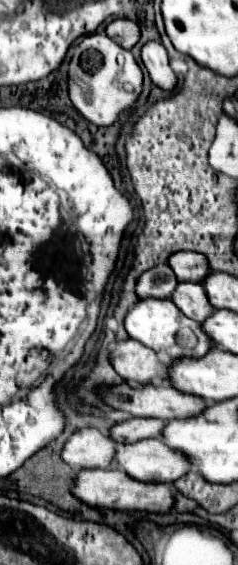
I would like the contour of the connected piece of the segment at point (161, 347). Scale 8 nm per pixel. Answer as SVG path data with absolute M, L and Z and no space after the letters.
M140 299L130 313L126 315L126 331L132 339L150 347L156 353L162 353L170 359L192 357L198 359L206 355L216 343L204 333L200 323L188 319L170 299Z

